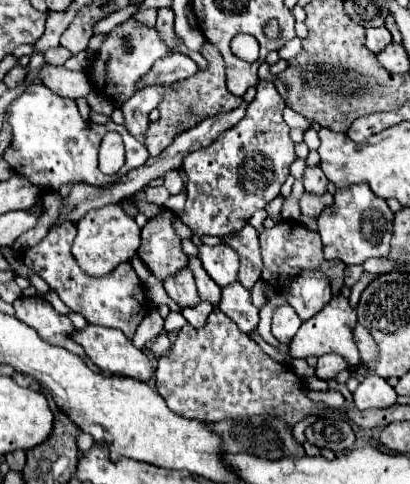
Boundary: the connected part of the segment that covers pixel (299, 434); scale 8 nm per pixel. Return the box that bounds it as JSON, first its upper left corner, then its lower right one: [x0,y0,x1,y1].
[292,416,318,444]

